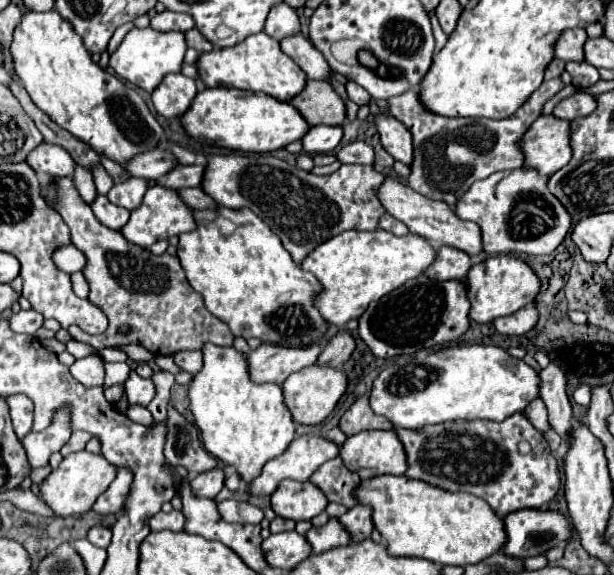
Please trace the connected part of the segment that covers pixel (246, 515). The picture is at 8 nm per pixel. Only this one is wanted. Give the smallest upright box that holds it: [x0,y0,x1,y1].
[218,500,264,524]

